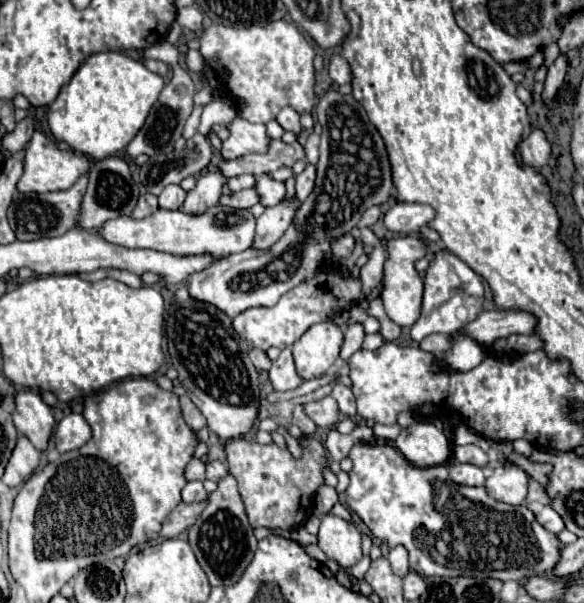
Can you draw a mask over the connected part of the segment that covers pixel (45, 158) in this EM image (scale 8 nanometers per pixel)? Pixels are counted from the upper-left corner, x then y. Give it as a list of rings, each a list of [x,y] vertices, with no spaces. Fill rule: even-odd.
[[[34,131],[30,143],[24,149],[24,175],[18,181],[18,191],[20,193],[46,193],[46,191],[60,191],[60,189],[68,189],[74,185],[74,181],[88,173],[90,169],[90,161],[84,155],[78,153],[68,153],[68,151],[60,151],[54,147],[54,141],[48,139],[46,135],[42,135],[40,131]]]

